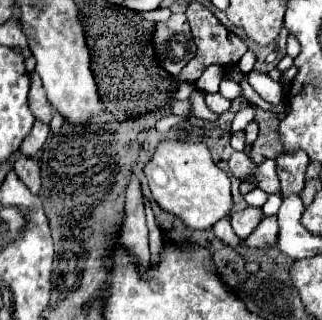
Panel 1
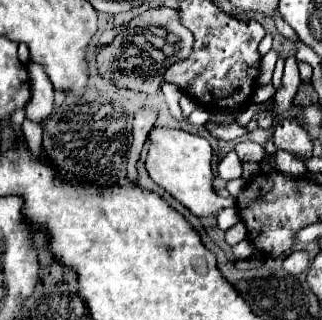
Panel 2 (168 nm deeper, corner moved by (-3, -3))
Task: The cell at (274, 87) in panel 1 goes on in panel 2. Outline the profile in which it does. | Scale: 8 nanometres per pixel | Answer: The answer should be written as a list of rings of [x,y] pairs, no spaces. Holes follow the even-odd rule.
[[[270,49],[264,57],[262,57],[262,77],[258,77],[258,85],[266,85],[272,81],[272,73],[274,73],[274,65],[278,61],[278,51]]]

